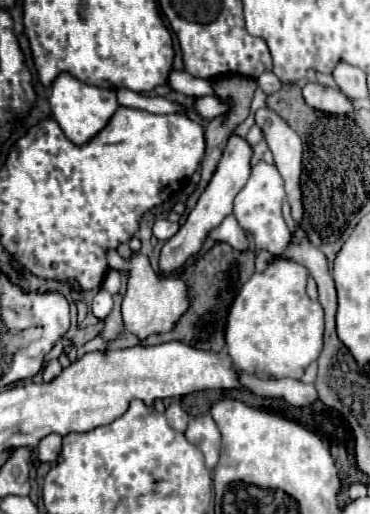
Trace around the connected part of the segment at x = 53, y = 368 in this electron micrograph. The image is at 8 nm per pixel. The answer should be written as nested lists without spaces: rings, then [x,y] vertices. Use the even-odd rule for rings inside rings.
[[[49,360],[47,364],[45,364],[45,368],[43,368],[43,380],[45,382],[51,382],[55,376],[59,376],[61,374],[61,364],[59,364],[59,360]]]

